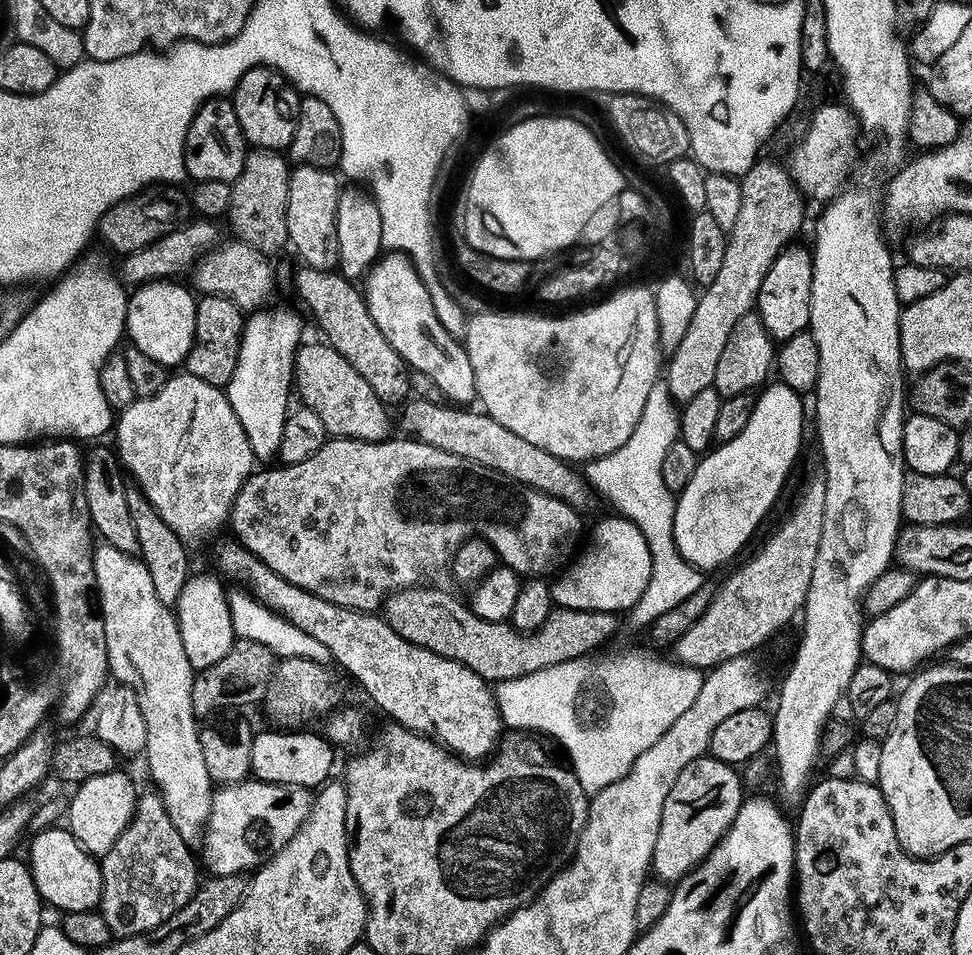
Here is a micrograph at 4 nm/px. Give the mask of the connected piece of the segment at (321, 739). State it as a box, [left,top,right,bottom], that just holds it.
[251,730,333,790]

